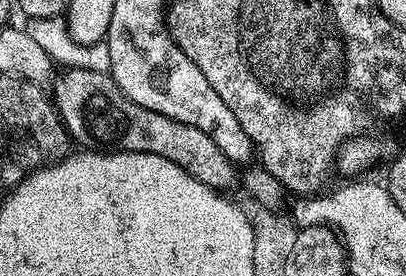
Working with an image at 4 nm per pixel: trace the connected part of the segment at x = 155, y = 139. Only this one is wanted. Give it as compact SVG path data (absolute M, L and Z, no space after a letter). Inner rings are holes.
M66 68L61 73L58 79L53 79L52 103L71 143L78 145L79 142L82 145L79 147L86 152L101 148L106 152L115 150L124 154L144 152L164 156L164 160L172 160L184 168L188 176L200 180L200 184L208 184L219 192L229 191L234 182L235 163L220 150L208 132L192 124L160 116L160 112L152 112L152 108L136 104L136 100L128 100L109 74L84 68Z

